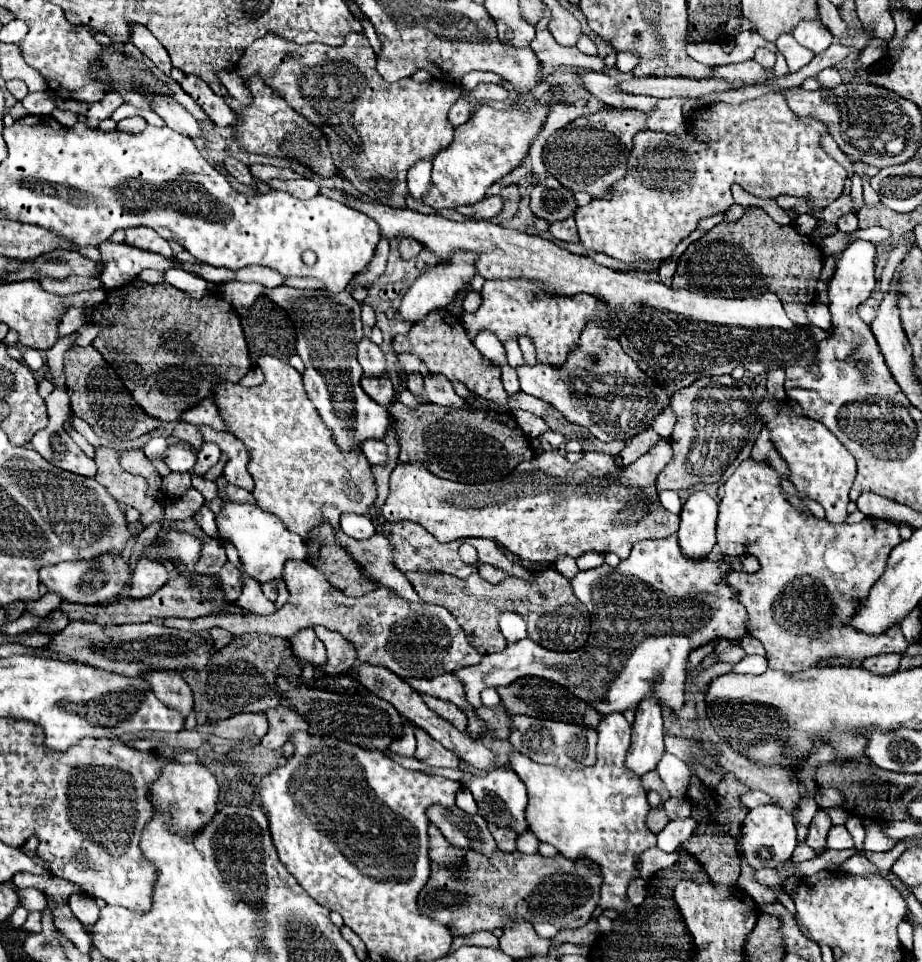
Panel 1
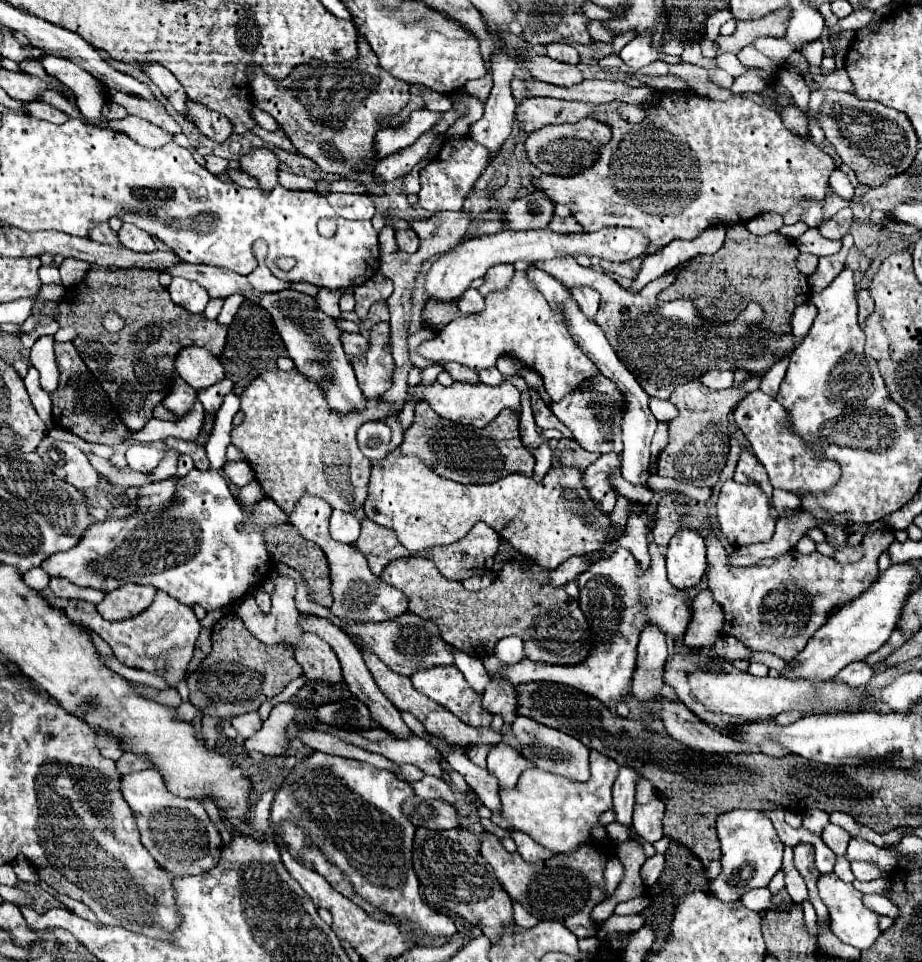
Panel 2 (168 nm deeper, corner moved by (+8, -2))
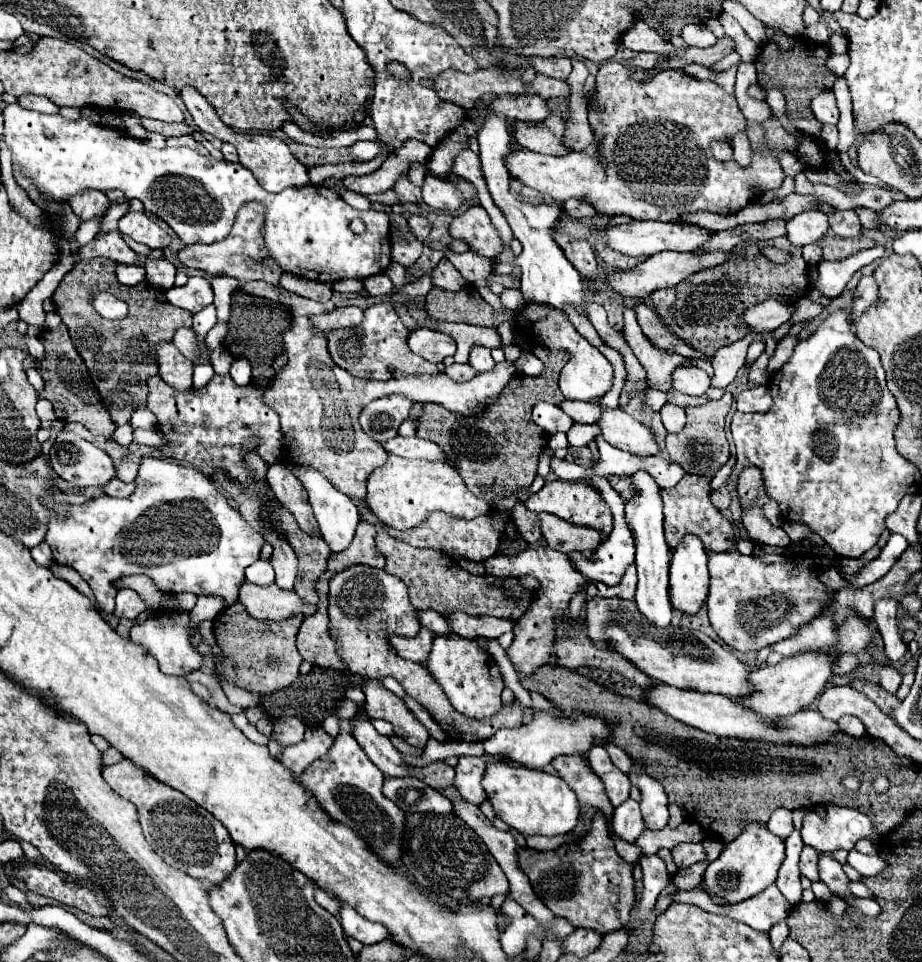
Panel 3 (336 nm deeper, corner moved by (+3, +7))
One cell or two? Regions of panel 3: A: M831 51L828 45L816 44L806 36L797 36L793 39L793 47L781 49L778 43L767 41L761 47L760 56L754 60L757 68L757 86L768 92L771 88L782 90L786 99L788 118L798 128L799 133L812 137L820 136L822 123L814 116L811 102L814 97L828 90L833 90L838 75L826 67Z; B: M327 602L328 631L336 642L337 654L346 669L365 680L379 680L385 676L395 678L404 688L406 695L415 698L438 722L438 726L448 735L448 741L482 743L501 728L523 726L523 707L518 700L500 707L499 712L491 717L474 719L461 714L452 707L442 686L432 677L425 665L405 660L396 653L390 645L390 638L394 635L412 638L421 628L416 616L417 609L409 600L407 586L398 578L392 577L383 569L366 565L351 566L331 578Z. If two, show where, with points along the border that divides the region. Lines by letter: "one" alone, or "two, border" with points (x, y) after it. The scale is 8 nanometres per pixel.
A: one
B: one

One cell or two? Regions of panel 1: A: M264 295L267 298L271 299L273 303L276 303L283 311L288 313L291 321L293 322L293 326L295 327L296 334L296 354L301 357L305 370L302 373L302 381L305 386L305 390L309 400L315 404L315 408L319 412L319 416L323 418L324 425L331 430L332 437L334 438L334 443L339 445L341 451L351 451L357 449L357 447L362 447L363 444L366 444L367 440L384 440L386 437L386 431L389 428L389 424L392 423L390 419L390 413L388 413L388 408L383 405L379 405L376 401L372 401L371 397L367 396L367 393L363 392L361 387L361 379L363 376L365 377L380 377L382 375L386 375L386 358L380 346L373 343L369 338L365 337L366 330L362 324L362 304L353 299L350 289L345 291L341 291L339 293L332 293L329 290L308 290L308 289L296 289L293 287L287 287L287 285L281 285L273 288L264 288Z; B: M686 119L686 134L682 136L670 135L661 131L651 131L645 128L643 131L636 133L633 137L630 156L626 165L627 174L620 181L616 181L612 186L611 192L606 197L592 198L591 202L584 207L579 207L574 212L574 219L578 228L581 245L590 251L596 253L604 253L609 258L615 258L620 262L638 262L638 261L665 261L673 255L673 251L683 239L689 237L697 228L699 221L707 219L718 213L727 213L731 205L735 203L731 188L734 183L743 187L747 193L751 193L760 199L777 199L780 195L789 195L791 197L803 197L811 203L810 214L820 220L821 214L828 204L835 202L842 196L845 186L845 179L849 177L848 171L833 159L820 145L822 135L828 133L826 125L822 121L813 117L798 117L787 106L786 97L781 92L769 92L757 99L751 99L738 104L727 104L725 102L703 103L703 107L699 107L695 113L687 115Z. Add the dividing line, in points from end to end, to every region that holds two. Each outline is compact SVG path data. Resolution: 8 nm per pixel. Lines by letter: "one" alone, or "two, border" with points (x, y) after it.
A: two, border (364, 336), (357, 343), (356, 351), (356, 360), (363, 369), (363, 375)
B: one

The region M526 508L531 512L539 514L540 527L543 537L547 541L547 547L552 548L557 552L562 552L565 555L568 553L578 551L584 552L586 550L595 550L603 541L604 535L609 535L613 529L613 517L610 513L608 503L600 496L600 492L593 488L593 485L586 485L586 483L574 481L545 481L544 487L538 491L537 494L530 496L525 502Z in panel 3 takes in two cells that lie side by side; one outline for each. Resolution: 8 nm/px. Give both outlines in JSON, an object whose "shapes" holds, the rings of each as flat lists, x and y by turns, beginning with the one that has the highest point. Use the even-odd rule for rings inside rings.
{"shapes":[[[545,481,544,487,537,494,530,496,525,502,526,508,536,514,547,512,557,518,564,519,575,526,583,526,586,529,598,530,602,535,609,535,613,529,613,517,608,503,600,496,600,492,593,485,574,481]],[[542,512,539,518,547,547,565,555,574,551,595,550,603,541,604,535,598,530,575,526,570,522,565,522,562,518,557,518,554,514]]]}

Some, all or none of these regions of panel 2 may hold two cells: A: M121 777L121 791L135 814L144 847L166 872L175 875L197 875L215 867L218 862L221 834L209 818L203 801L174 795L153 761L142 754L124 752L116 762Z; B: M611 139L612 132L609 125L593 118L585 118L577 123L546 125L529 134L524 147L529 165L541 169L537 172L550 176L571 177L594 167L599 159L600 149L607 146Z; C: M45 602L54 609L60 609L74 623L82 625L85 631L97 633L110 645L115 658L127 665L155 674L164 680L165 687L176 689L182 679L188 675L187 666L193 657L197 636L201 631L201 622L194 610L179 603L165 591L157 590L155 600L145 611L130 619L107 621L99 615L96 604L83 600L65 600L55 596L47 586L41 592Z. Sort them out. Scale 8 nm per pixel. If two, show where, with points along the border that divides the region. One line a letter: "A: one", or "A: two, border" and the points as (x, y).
A: two, border (154, 767), (147, 767), (122, 775)
B: one
C: one

